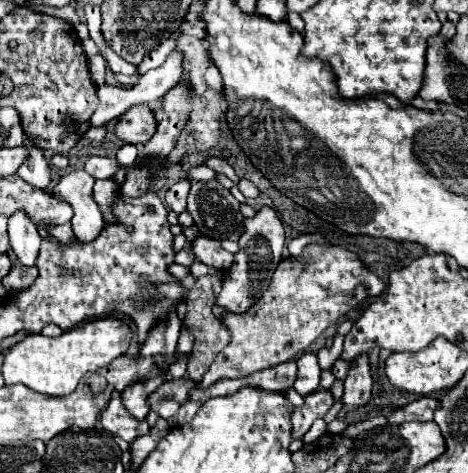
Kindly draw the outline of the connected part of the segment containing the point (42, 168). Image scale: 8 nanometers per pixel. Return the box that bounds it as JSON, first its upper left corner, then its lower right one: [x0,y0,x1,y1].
[19,144,51,188]

